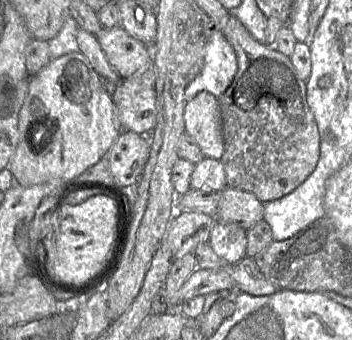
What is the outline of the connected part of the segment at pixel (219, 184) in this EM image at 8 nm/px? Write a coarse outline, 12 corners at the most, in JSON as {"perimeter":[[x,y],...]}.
{"perimeter":[[220,160],[195,164],[191,189],[221,192],[227,179]]}

